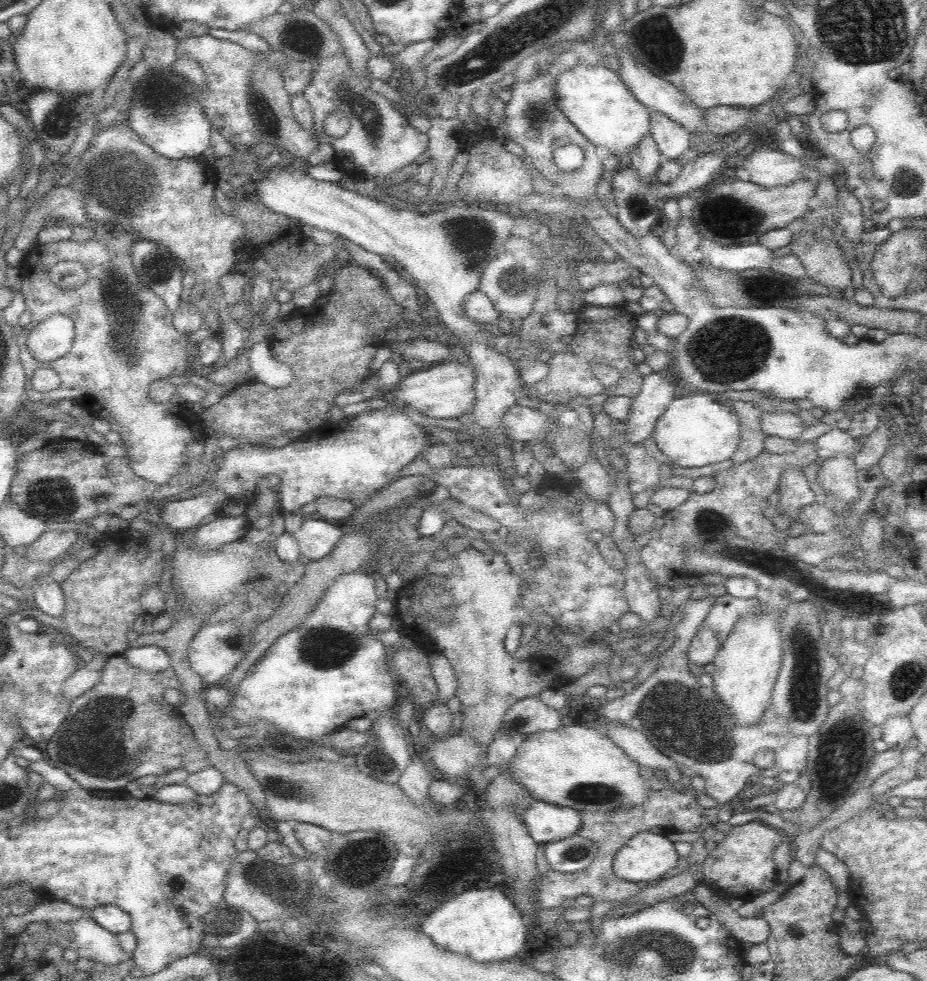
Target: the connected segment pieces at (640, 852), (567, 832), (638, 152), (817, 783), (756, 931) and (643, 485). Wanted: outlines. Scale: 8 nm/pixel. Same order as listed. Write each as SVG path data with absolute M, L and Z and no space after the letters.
M642 831L634 835L617 853L613 864L614 874L622 880L629 880L632 884L638 882L652 882L660 879L670 868L677 865L678 853L673 842L668 840L662 832L658 834Z
M532 802L522 812L530 837L538 844L556 842L572 836L580 826L580 812L554 806L548 802Z
M650 133L639 140L638 144L634 144L634 148L626 154L626 158L632 160L640 179L646 183L651 182L651 178L656 175L664 160Z
M844 680L840 690L840 700L828 711L827 719L820 725L817 734L807 736L809 751L807 758L807 776L811 781L811 789L807 793L804 804L800 808L777 812L784 819L784 830L790 836L806 832L826 819L830 812L842 806L844 801L856 790L862 788L863 781L868 777L869 762L877 754L874 739L870 734L870 724L862 714L861 700L863 697L862 680Z
M712 896L711 905L715 910L715 915L729 930L729 933L737 938L739 941L750 942L750 944L764 944L767 942L769 935L769 924L760 917L742 917L738 911L733 910L728 901L726 904L720 904L721 898L719 896Z
M634 445L626 454L626 471L632 493L645 491L647 488L663 483L660 464L656 452L648 454L646 445Z

